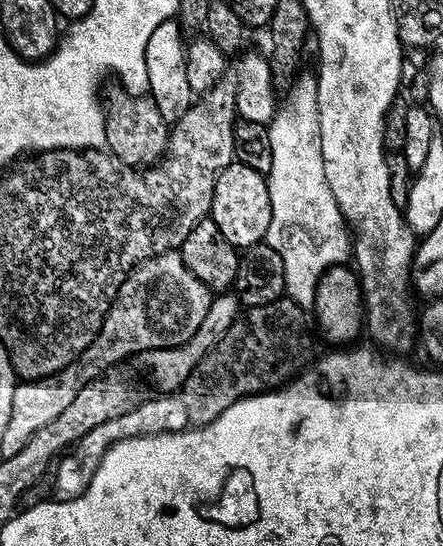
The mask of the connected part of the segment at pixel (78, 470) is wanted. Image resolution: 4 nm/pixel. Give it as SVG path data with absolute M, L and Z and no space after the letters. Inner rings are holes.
M157 393L154 396L154 399L153 396L146 397L135 409L131 409L131 413L123 413L123 417L111 417L111 421L103 421L103 425L95 425L95 429L91 429L87 437L77 442L72 453L60 456L53 481L53 495L57 499L73 499L76 495L83 494L97 471L103 453L107 453L109 446L117 440L140 435L158 435L168 431L183 431L190 426L189 406L180 394ZM73 453L74 455L69 455Z

